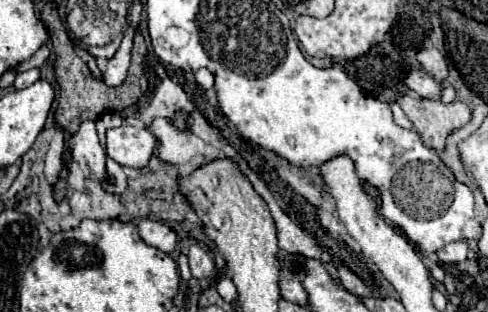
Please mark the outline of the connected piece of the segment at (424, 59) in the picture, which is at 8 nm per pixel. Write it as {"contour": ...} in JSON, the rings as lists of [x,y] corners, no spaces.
{"contour":[[[422,49],[415,52],[415,58],[420,65],[438,81],[444,81],[448,77],[448,65],[444,55],[438,49]]]}

